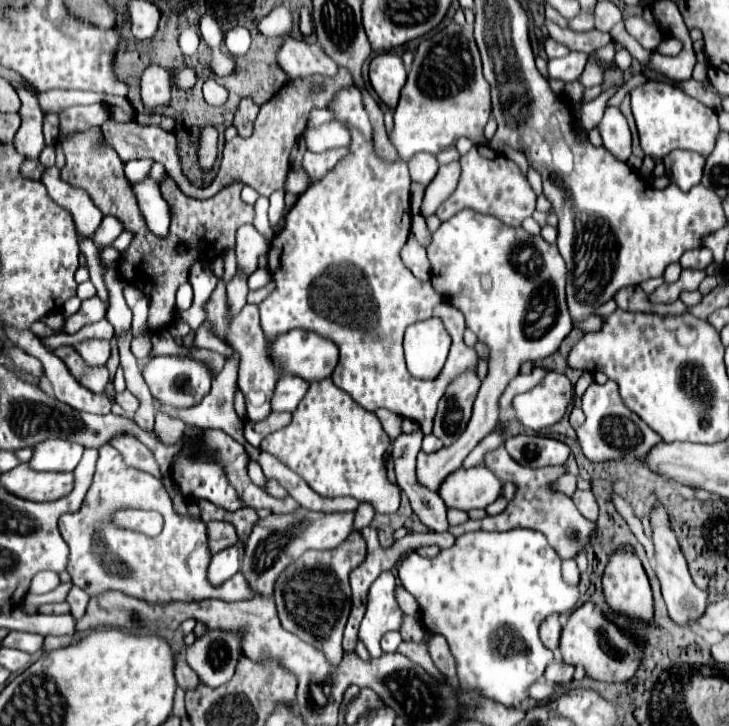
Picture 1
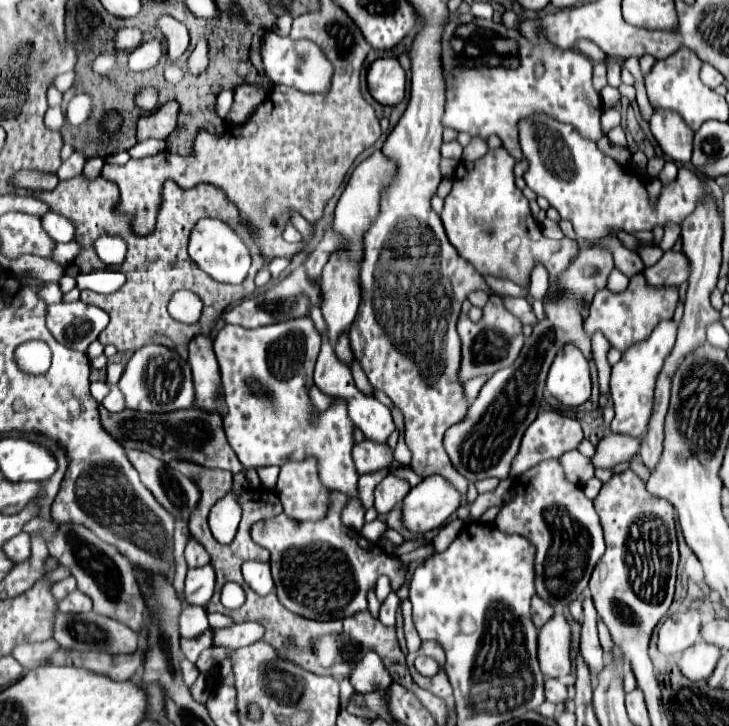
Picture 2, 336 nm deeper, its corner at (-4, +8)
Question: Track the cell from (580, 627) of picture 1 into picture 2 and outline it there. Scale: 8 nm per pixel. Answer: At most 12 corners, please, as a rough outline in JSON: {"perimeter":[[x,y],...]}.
{"perimeter":[[554,614],[538,630],[546,678],[570,674],[570,624]]}

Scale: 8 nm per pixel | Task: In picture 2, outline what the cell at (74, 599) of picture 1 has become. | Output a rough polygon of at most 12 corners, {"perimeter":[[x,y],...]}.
{"perimeter":[[76,590],[60,602],[62,612],[90,612],[92,600]]}

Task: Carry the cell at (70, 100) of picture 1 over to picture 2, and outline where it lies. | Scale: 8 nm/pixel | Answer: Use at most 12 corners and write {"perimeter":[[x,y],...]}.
{"perimeter":[[60,108],[46,112],[46,126],[60,130],[64,114]]}

